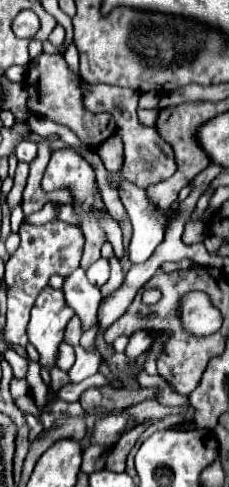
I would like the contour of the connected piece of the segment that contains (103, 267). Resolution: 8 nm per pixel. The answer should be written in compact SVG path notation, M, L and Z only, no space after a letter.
M101 257L99 261L95 261L89 269L87 269L87 277L93 285L103 285L109 279L109 259Z

